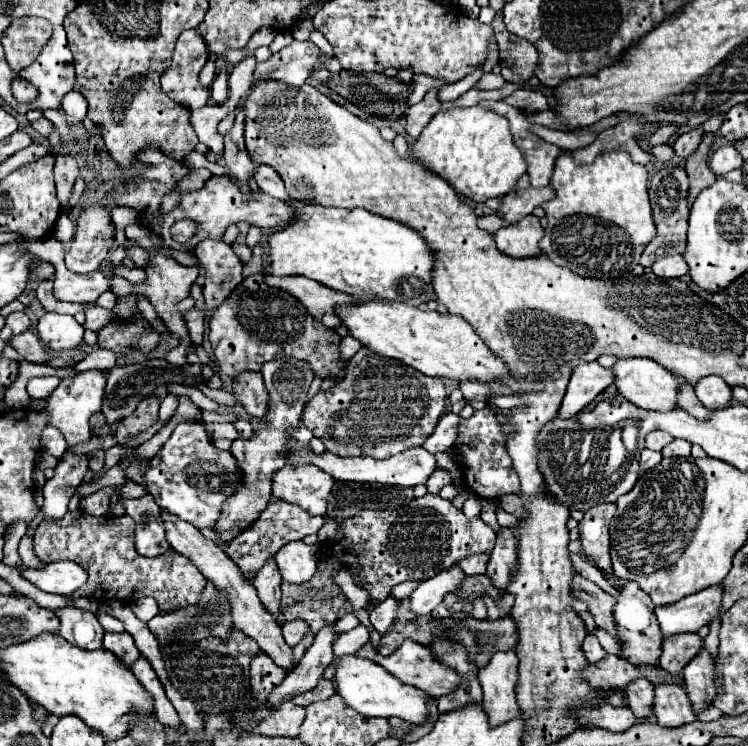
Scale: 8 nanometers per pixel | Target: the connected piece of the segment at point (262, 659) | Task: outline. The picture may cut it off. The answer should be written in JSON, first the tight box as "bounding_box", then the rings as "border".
{"bounding_box":[250,652,286,702],"border":[[[260,652],[250,666],[250,690],[254,694],[254,698],[258,698],[258,702],[266,700],[268,692],[278,686],[282,680],[286,678],[286,670],[282,670],[280,666],[274,664],[274,660]]]}

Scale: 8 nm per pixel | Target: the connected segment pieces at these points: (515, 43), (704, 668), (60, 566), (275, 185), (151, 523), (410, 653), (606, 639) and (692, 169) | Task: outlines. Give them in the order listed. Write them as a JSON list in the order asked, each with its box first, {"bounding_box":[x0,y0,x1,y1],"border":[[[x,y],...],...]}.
[{"bounding_box":[492,12,538,84],"border":[[[496,12],[492,20],[494,38],[500,46],[500,66],[502,76],[506,82],[518,82],[524,84],[534,76],[534,70],[538,66],[538,52],[536,48],[518,38],[516,34],[510,34],[502,22],[502,12]]]},{"bounding_box":[684,650,716,714],"border":[[[702,650],[698,654],[698,658],[694,658],[684,670],[684,678],[686,678],[686,692],[692,704],[694,714],[708,710],[712,706],[716,688],[714,688],[714,680],[712,680],[712,656],[706,654],[706,650]]]},{"bounding_box":[22,560,86,596],"border":[[[58,560],[42,568],[24,568],[22,578],[26,578],[42,592],[68,596],[86,582],[86,572],[82,566],[70,560]]]},{"bounding_box":[256,166,292,204],"border":[[[258,166],[258,172],[256,172],[256,184],[258,188],[264,192],[264,194],[270,194],[278,200],[284,200],[284,202],[290,202],[292,204],[292,198],[286,194],[284,190],[284,182],[282,178],[278,176],[276,170],[272,170],[270,166]]]},{"bounding_box":[122,494,170,556],"border":[[[150,494],[138,500],[122,500],[126,514],[136,522],[136,550],[142,556],[160,556],[170,544],[166,542],[164,524],[160,520],[160,508]]]},{"bounding_box":[376,640,458,698],"border":[[[404,640],[402,648],[398,648],[392,656],[376,660],[390,674],[400,678],[406,684],[412,684],[434,698],[442,694],[450,694],[454,686],[458,686],[458,676],[454,670],[446,670],[446,666],[438,664],[430,650],[414,640]]]},{"bounding_box":[595,629,622,656],"border":[[[597,629],[595,636],[598,638],[600,644],[608,654],[620,656],[622,651],[617,640],[602,629]]]},{"bounding_box":[688,132,716,204],"border":[[[714,132],[704,134],[698,150],[688,158],[688,176],[690,176],[690,196],[688,196],[688,202],[690,204],[694,202],[694,198],[706,186],[710,186],[716,180],[714,172],[708,168],[708,150],[710,150],[712,142],[714,142]]]}]

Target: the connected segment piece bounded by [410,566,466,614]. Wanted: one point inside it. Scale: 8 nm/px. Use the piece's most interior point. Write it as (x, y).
(430, 593)

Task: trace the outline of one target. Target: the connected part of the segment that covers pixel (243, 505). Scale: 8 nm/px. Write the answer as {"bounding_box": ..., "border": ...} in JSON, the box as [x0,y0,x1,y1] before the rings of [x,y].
{"bounding_box":[214,358,314,544],"border":[[[280,358],[280,360],[266,362],[262,366],[262,376],[264,376],[266,390],[270,394],[268,418],[262,422],[262,430],[258,430],[252,440],[234,440],[230,448],[232,456],[238,462],[238,472],[242,472],[242,488],[238,488],[222,504],[218,526],[214,526],[214,532],[218,534],[220,542],[226,542],[226,544],[232,542],[234,536],[238,536],[242,530],[250,528],[254,518],[258,518],[258,514],[266,508],[266,502],[270,502],[274,470],[280,470],[282,466],[286,466],[286,454],[290,450],[288,446],[290,434],[286,432],[286,426],[300,424],[302,410],[306,404],[306,394],[314,378],[310,364],[300,362],[296,358]]]}

